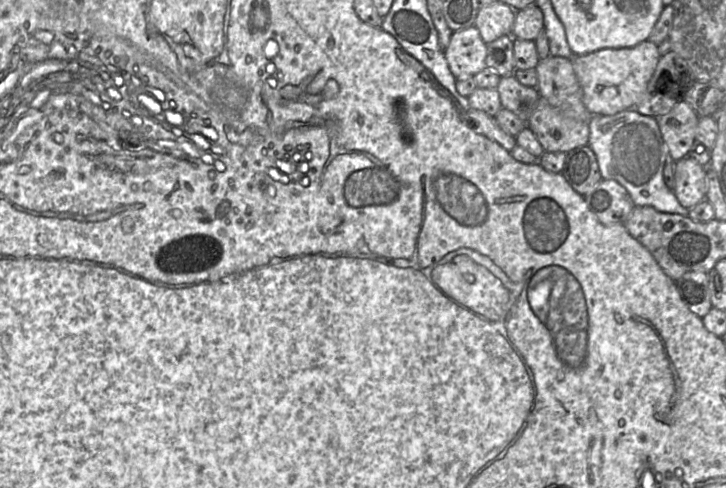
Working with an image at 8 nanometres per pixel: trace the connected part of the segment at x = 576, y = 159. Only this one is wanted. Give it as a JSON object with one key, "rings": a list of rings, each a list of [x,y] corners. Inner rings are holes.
{"rings":[[[588,145],[566,153],[562,174],[571,187],[583,196],[602,180],[597,157]]]}

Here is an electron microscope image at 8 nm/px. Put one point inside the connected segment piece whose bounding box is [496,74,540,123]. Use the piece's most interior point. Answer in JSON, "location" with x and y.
{"location":[521,100]}

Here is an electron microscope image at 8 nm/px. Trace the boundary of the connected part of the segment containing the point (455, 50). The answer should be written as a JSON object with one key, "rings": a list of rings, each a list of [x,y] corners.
{"rings":[[[474,25],[453,32],[444,54],[456,78],[473,77],[487,67],[487,44]]]}

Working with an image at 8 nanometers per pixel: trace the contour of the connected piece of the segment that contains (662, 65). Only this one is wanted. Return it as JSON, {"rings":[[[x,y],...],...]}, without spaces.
{"rings":[[[669,50],[663,54],[635,110],[645,116],[660,117],[668,113],[695,83],[686,60]]]}

